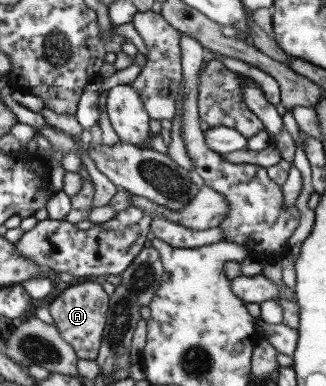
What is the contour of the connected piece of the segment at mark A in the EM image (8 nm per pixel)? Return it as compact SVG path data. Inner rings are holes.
M94 281L67 285L60 291L51 303L48 311L53 318L54 326L59 335L73 348L79 359L95 359L100 346L101 334L105 325L108 296L100 284Z

